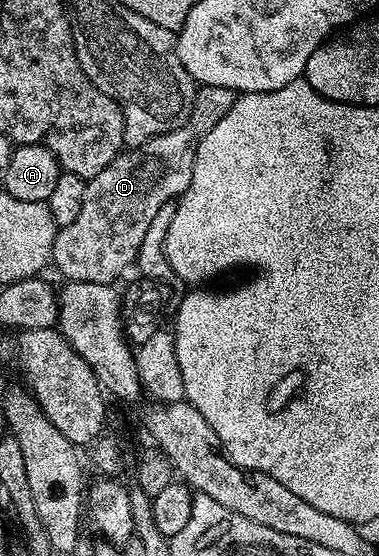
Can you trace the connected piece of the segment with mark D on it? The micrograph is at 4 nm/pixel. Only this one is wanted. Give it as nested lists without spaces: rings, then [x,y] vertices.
[[[201,85],[194,93],[192,114],[188,114],[184,126],[137,145],[136,151],[119,152],[115,160],[108,162],[108,166],[100,170],[100,174],[87,180],[84,206],[80,206],[76,222],[72,222],[72,226],[58,228],[54,238],[52,264],[53,267],[58,267],[59,274],[66,276],[67,281],[101,284],[114,284],[117,276],[124,275],[126,267],[129,264],[131,267],[137,261],[140,242],[144,242],[144,233],[148,230],[152,217],[160,210],[160,206],[177,201],[188,190],[192,182],[192,170],[196,166],[196,150],[204,134],[208,134],[208,130],[212,130],[212,126],[216,126],[216,122],[220,122],[220,118],[224,118],[228,110],[232,110],[235,99],[236,93],[224,86]]]

